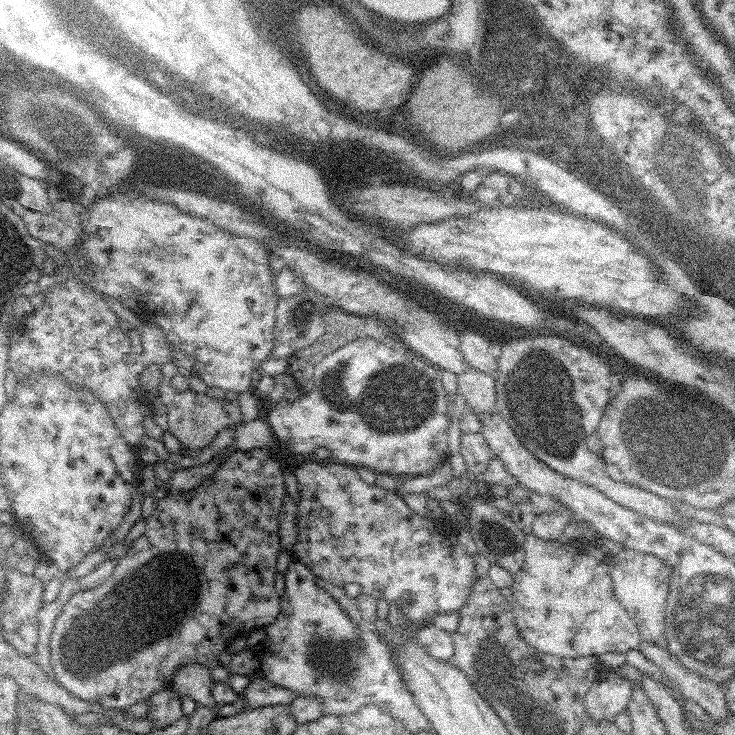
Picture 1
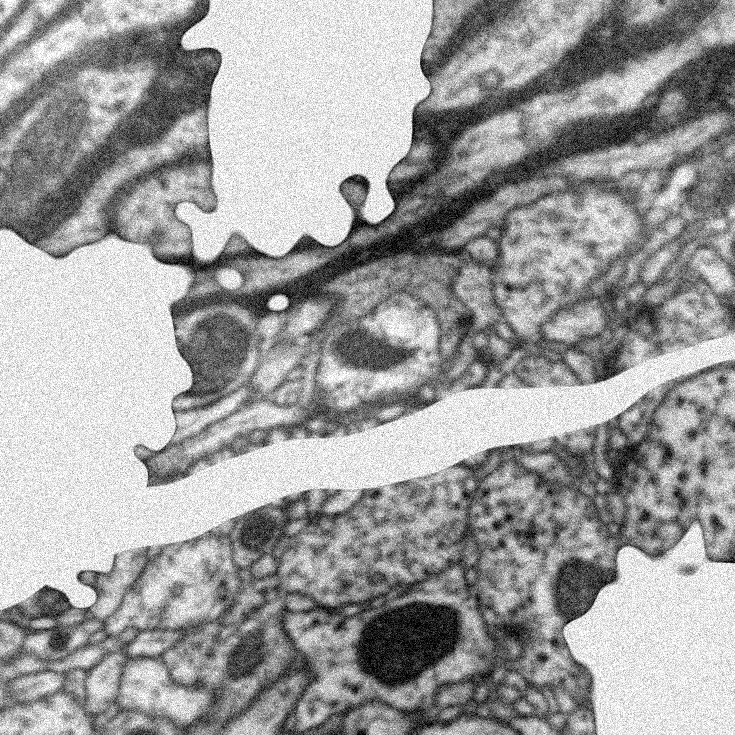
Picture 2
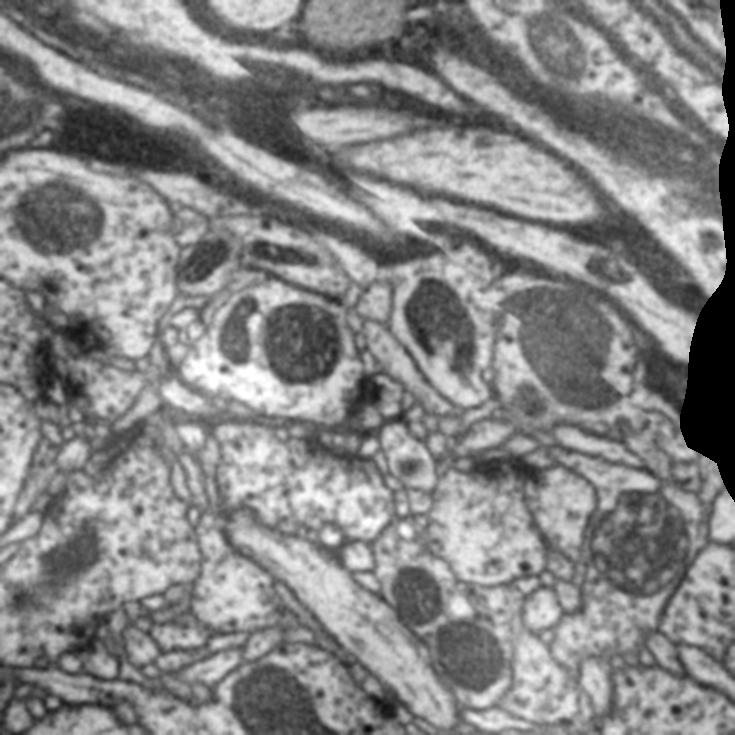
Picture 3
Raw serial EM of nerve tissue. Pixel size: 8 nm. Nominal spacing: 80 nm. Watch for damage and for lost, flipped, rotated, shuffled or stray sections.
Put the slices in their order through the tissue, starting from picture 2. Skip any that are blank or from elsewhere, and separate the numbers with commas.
2, 1, 3

